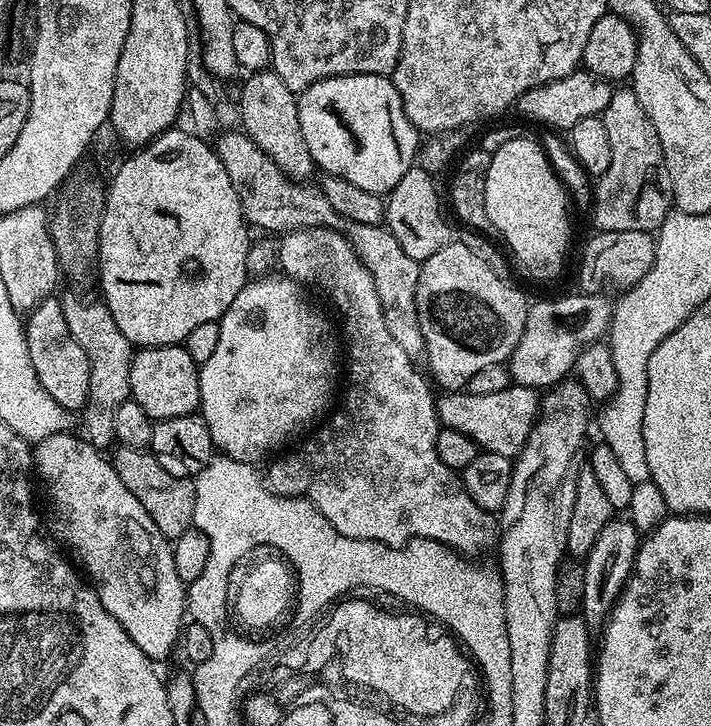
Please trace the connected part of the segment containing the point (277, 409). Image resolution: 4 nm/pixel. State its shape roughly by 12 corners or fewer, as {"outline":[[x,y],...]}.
{"outline":[[249,279],[199,365],[223,455],[259,465],[336,392],[305,285]]}

